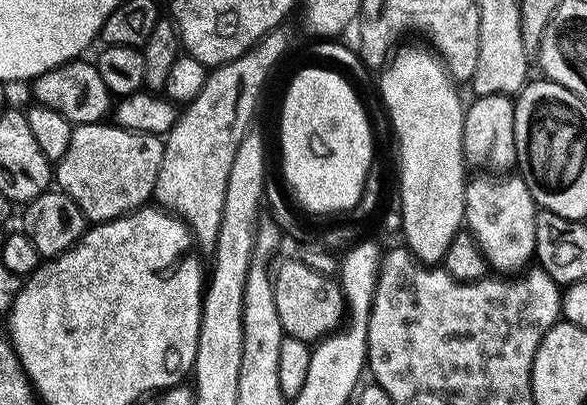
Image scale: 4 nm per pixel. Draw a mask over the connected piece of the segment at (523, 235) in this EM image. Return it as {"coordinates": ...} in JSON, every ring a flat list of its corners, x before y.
{"coordinates":[[507,174,491,179,495,180,472,179,468,183,465,224,481,246,488,265,499,271,496,273,519,274,535,260,537,222,541,209,522,176]]}

